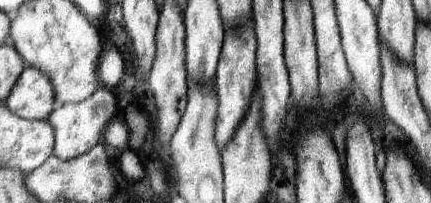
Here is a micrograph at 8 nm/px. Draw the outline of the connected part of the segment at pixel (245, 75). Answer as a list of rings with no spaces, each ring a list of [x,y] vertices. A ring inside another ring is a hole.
[[[252,16],[251,21],[249,21],[246,25],[243,25],[242,27],[237,27],[236,29],[227,29],[226,34],[224,35],[224,41],[221,47],[220,57],[218,60],[218,65],[216,66],[215,71],[215,80],[214,80],[214,87],[216,88],[216,95],[218,98],[218,115],[216,118],[216,129],[214,132],[215,135],[215,142],[217,143],[217,146],[220,148],[220,151],[226,147],[227,142],[230,141],[230,138],[236,133],[236,128],[244,121],[244,114],[248,113],[249,103],[252,101],[252,94],[255,90],[255,80],[256,80],[256,34],[252,25]]]

